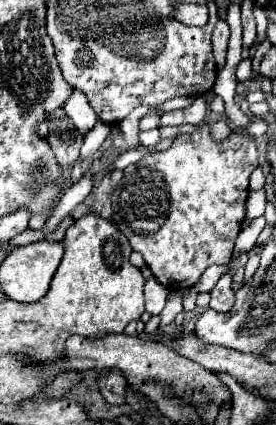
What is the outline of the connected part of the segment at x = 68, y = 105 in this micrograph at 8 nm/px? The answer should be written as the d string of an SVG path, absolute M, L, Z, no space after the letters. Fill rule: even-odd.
M75 89L75 91L71 93L71 97L69 97L69 101L65 101L63 111L73 119L75 127L77 127L83 135L89 133L89 131L93 129L95 121L97 121L95 111L91 109L87 97L85 97L79 89Z

